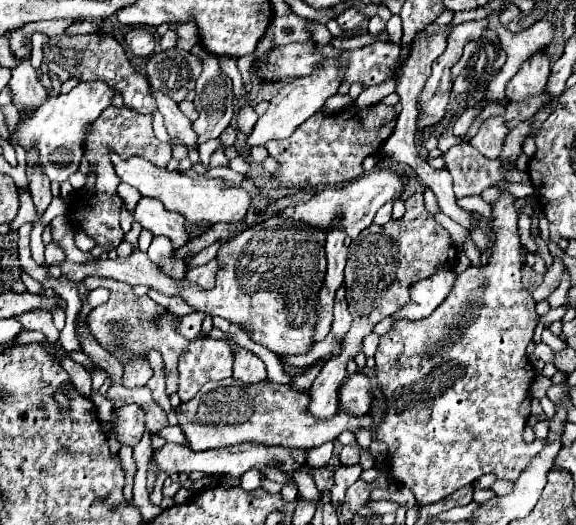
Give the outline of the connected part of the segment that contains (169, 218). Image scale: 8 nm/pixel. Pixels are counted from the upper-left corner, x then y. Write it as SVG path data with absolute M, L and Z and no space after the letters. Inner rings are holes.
M143 196L133 210L133 218L145 230L153 232L154 236L163 235L171 238L175 248L177 248L177 244L185 244L190 239L185 230L186 219L179 216L177 212L165 210L159 200L151 200L151 198Z

